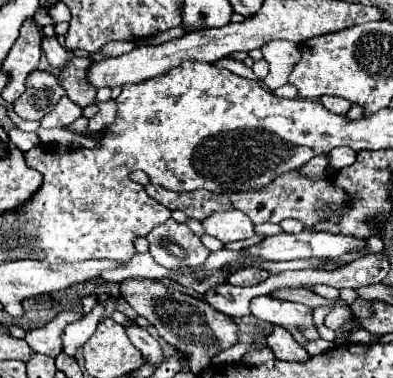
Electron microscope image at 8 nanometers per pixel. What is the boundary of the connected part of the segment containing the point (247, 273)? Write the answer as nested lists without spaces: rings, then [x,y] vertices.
[[[249,266],[249,268],[243,268],[237,274],[229,276],[229,284],[233,284],[233,286],[255,286],[255,284],[263,282],[267,276],[269,276],[267,270]]]

